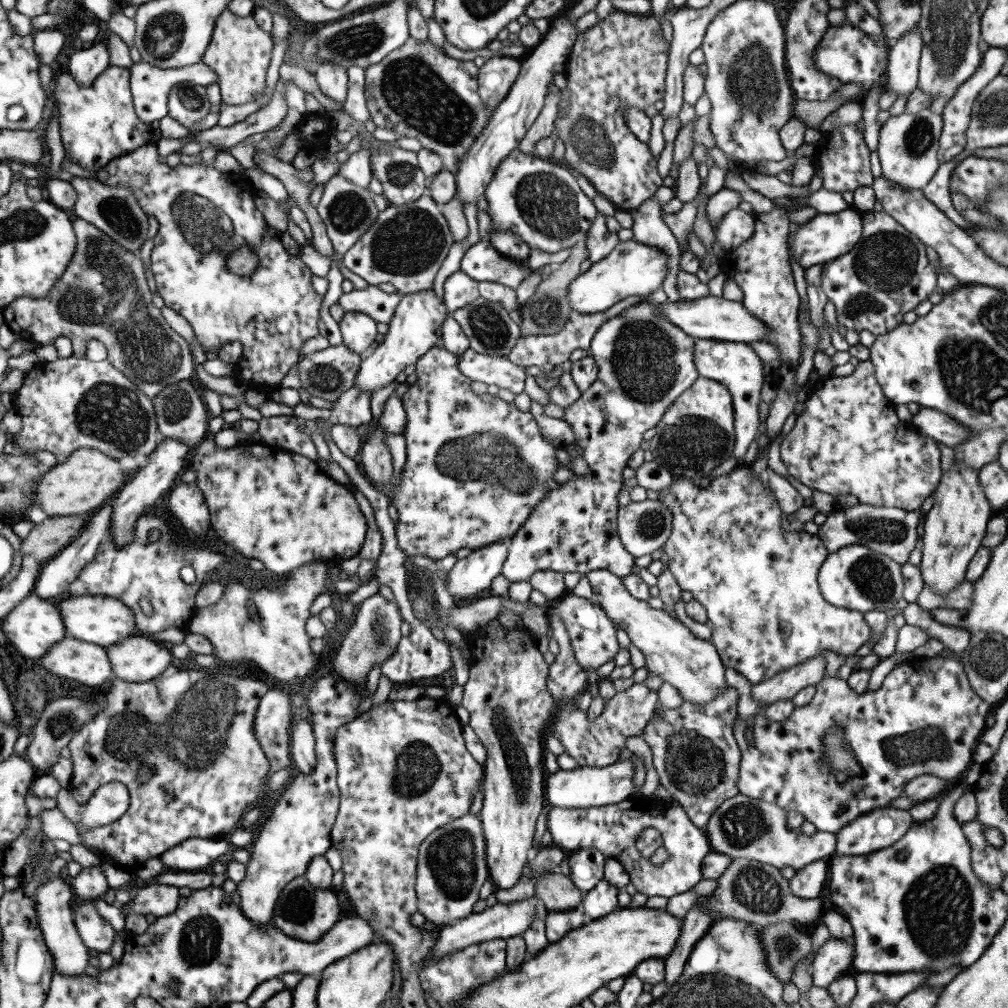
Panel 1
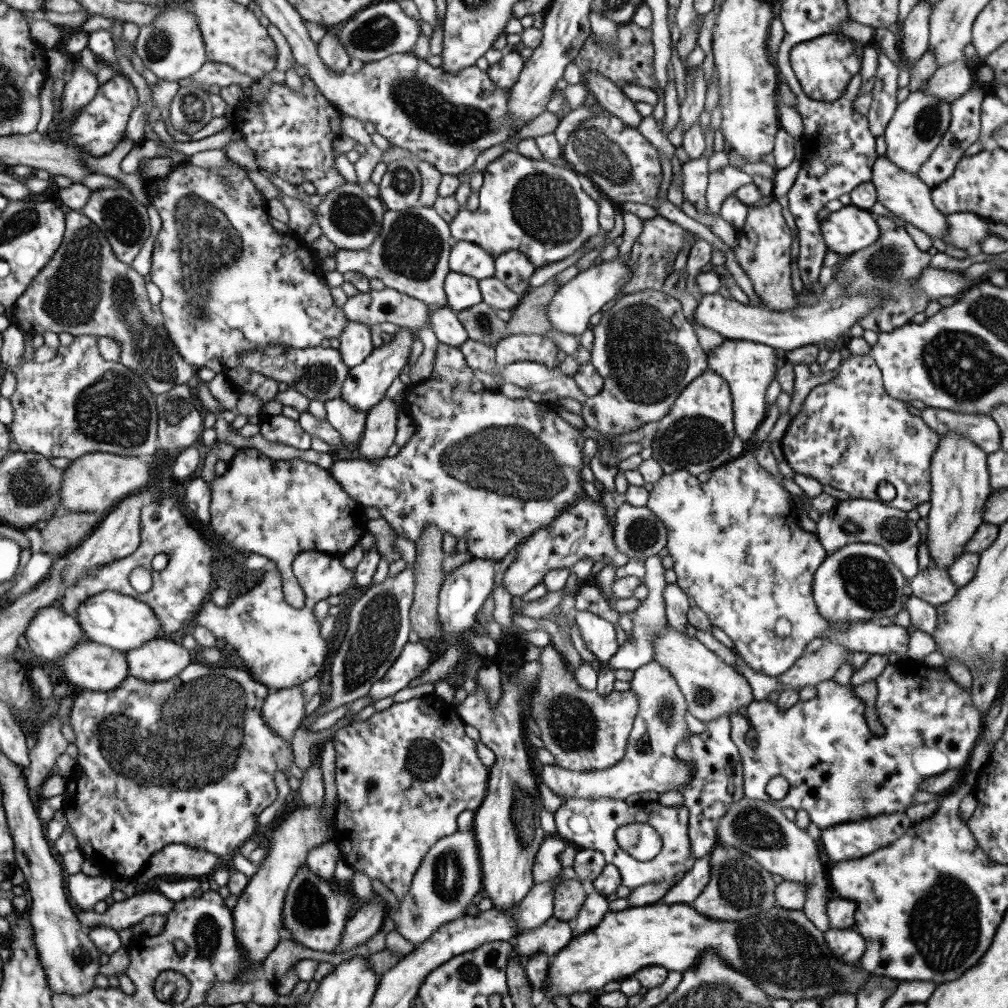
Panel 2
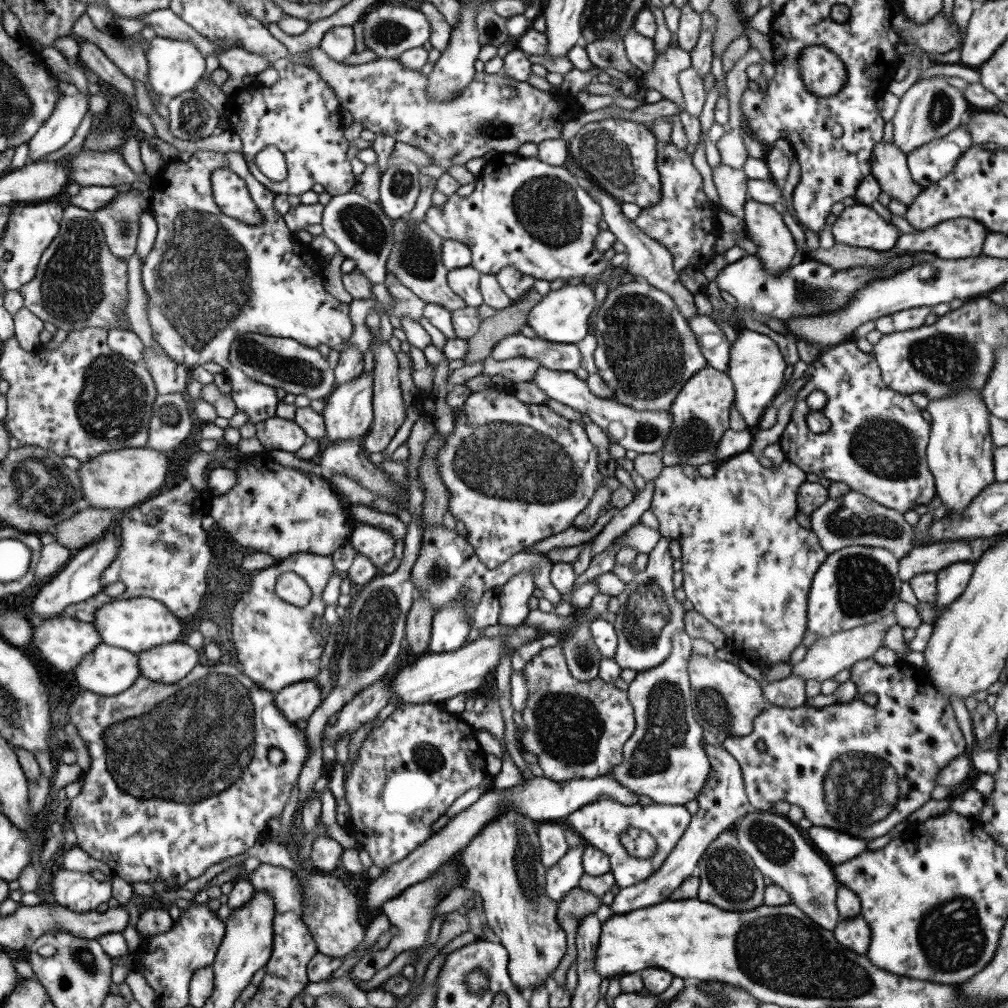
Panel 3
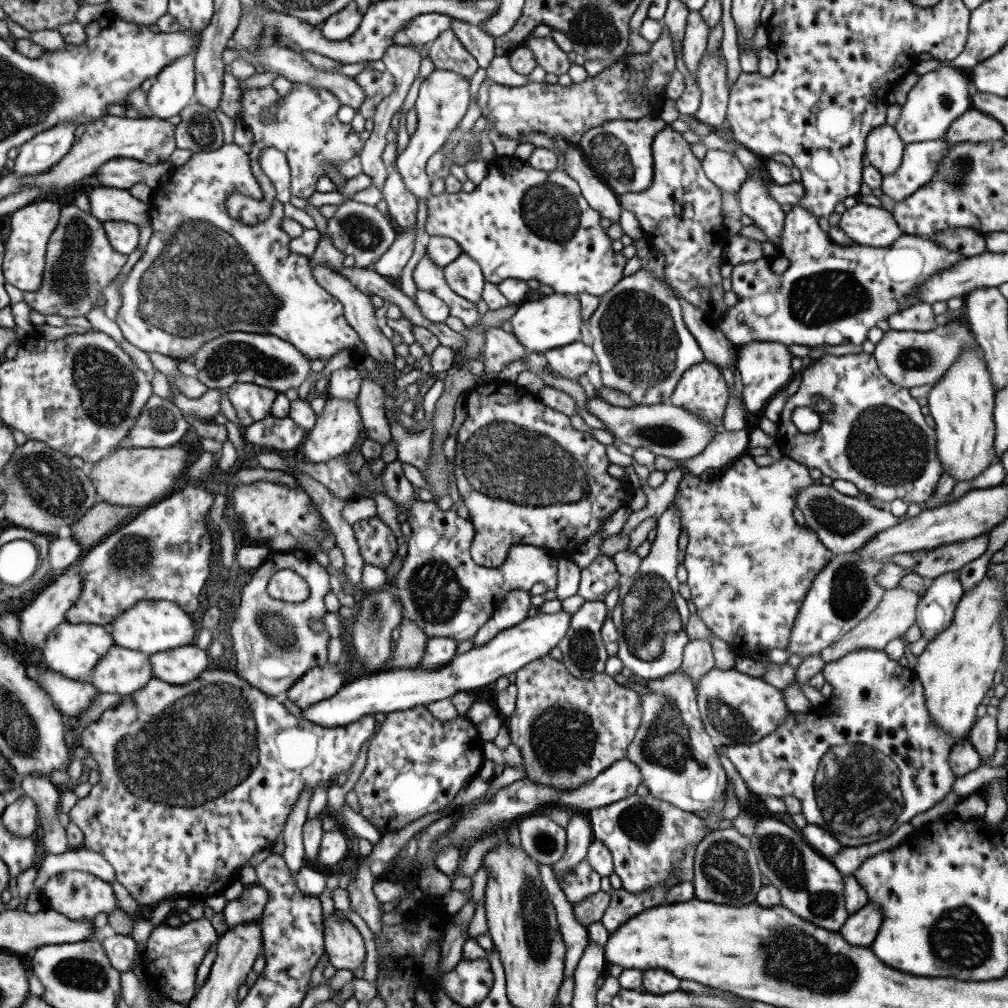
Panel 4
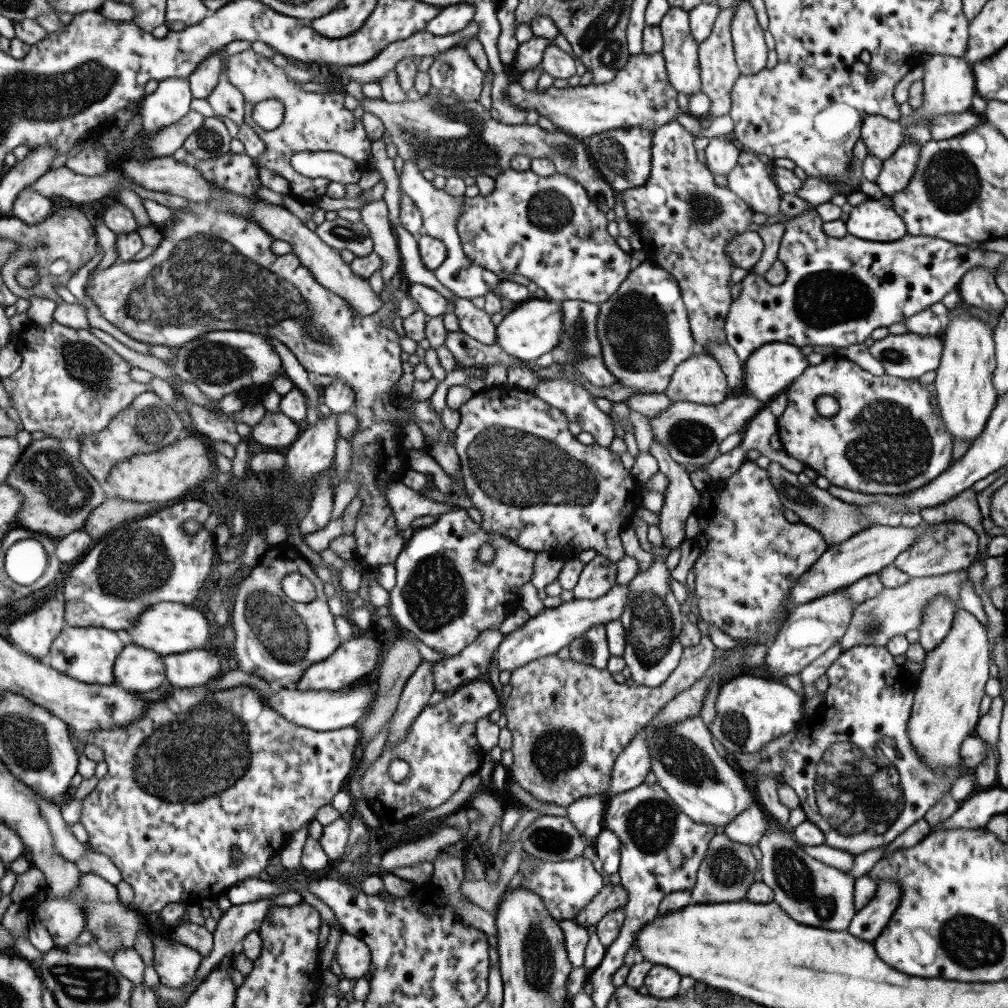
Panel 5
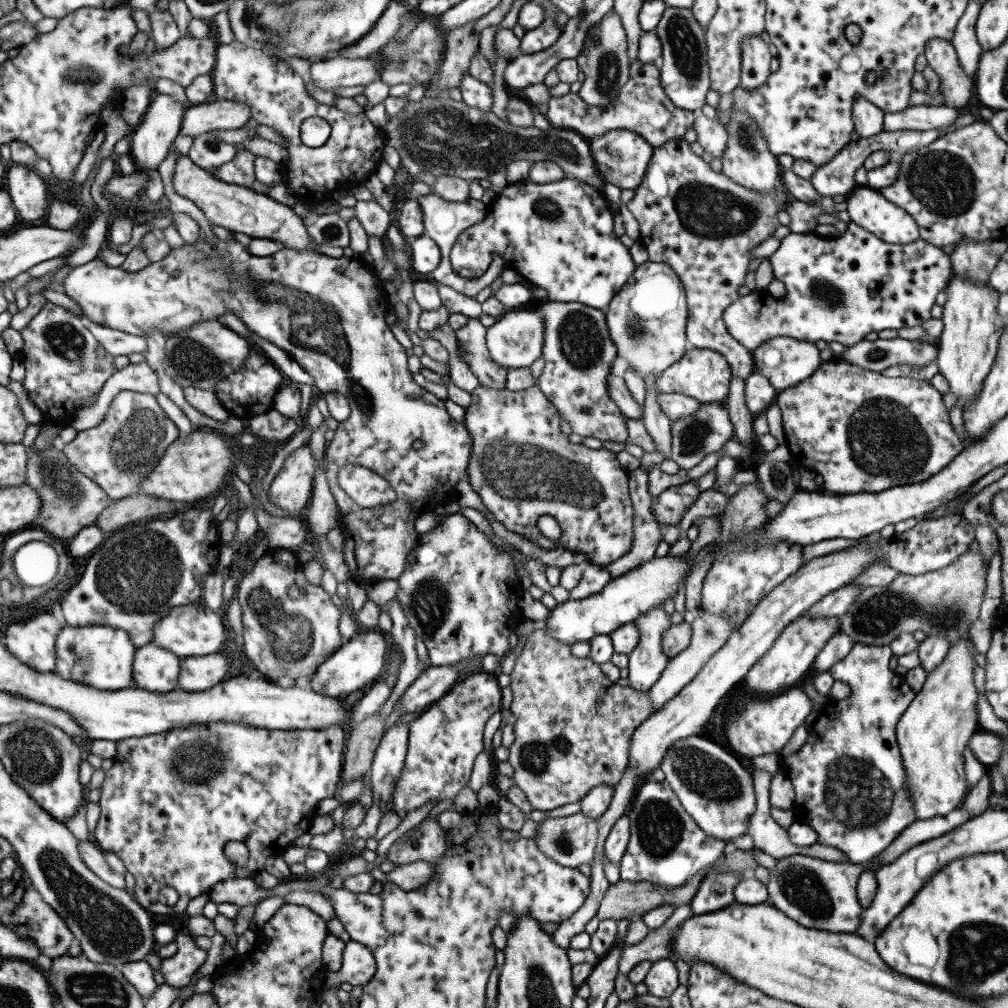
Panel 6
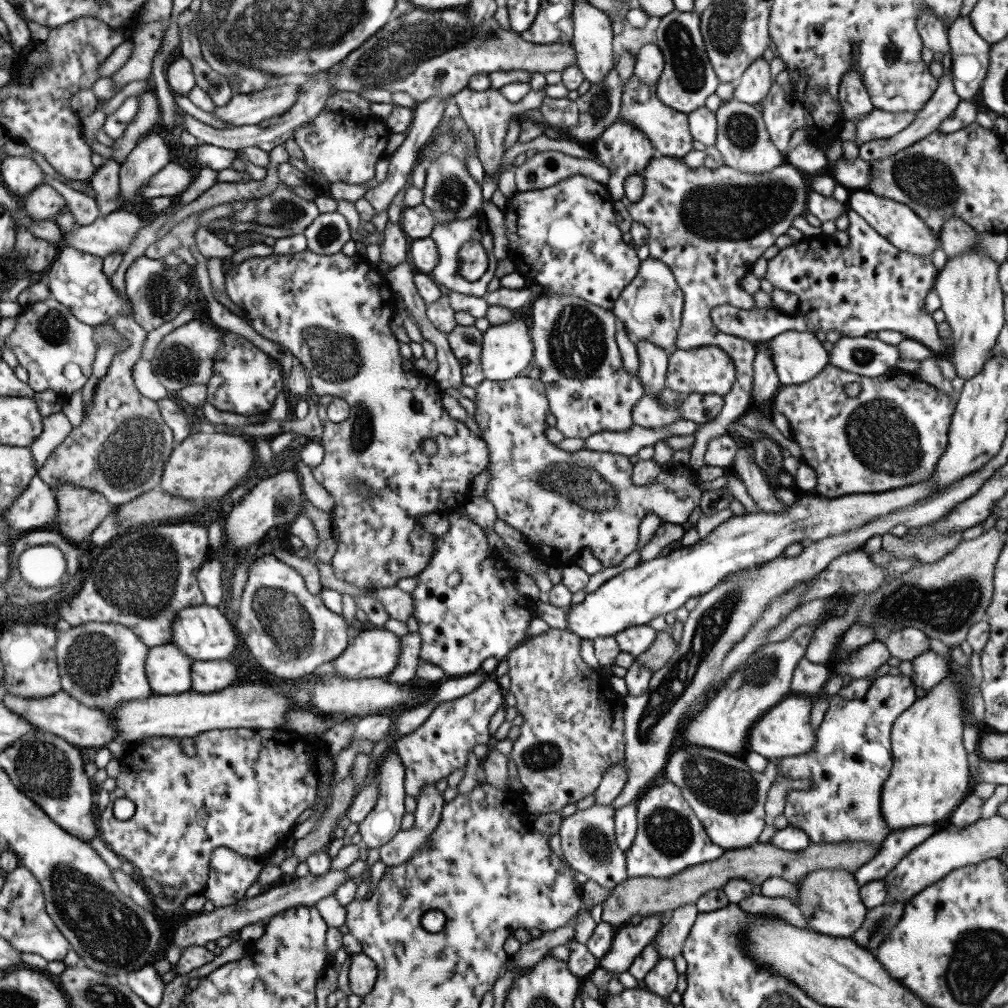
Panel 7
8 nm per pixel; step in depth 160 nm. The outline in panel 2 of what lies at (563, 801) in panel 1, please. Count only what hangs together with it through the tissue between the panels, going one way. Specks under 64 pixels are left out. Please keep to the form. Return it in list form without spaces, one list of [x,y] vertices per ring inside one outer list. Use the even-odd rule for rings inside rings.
[[[643,665],[632,671],[630,689],[636,694],[638,711],[629,731],[626,747],[621,759],[603,770],[577,772],[561,769],[555,765],[543,765],[539,781],[556,796],[572,798],[615,798],[624,800],[628,796],[653,791],[661,794],[680,790],[691,782],[695,772],[693,762],[675,758],[674,746],[686,741],[689,731],[683,719],[686,702],[675,679],[662,666]]]

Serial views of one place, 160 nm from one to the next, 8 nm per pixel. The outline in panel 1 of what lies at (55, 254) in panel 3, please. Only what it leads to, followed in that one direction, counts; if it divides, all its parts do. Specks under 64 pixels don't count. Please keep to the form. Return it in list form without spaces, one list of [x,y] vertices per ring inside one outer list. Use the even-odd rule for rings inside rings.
[[[81,218],[72,222],[76,245],[73,256],[63,271],[61,278],[43,298],[33,299],[20,297],[2,310],[4,324],[11,332],[16,333],[17,339],[32,341],[37,346],[52,344],[55,338],[65,336],[72,344],[72,355],[75,358],[84,356],[85,343],[97,340],[106,348],[106,360],[135,383],[141,392],[150,400],[162,388],[173,382],[189,380],[194,376],[192,356],[185,340],[173,331],[160,310],[152,306],[152,293],[145,282],[143,263],[138,254],[123,248],[111,240],[104,232]]]

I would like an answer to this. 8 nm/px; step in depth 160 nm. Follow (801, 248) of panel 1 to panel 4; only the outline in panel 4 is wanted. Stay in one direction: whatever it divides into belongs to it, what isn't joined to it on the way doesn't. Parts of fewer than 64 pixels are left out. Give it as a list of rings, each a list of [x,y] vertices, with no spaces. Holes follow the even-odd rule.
[[[856,202],[839,216],[838,227],[861,246],[883,248],[895,242],[903,232],[890,211]]]

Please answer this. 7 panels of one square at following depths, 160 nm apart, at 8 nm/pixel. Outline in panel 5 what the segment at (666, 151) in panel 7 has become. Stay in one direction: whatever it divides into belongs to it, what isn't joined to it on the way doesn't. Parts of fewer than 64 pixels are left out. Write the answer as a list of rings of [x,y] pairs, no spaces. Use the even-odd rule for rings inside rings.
[[[655,54],[629,55],[625,66],[615,72],[613,80],[607,84],[587,84],[587,86],[567,86],[554,88],[549,86],[545,92],[523,90],[518,83],[509,83],[505,97],[509,103],[524,112],[535,110],[538,116],[547,118],[556,129],[582,141],[594,134],[606,130],[641,127],[652,132],[661,125],[675,120],[683,110],[677,109],[677,92],[667,82],[663,56]]]

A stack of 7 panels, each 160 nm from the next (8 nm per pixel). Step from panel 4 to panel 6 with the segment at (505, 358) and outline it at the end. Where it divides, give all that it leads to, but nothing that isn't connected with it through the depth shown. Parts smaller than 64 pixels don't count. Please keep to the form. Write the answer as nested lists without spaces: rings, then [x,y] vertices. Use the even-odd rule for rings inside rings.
[[[467,317],[464,325],[454,331],[457,348],[462,350],[460,365],[471,370],[481,386],[504,388],[506,370],[495,364],[486,349],[486,327],[478,317]]]

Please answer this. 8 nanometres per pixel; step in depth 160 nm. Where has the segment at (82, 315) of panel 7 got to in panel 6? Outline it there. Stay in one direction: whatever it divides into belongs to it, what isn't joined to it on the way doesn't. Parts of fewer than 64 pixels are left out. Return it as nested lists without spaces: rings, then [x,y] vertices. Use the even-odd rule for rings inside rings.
[[[202,233],[198,241],[181,241],[178,247],[171,247],[160,261],[132,273],[121,267],[109,267],[95,258],[71,268],[63,279],[64,293],[81,310],[85,319],[95,324],[140,337],[150,330],[158,330],[166,336],[198,322],[221,320],[221,314],[231,310],[259,338],[289,352],[291,358],[314,378],[315,394],[337,391],[344,395],[350,413],[342,424],[337,425],[333,439],[326,443],[322,458],[328,489],[340,512],[338,525],[344,539],[341,548],[343,562],[349,577],[365,584],[395,580],[403,574],[407,557],[415,550],[419,538],[414,530],[416,518],[408,502],[425,502],[432,507],[455,503],[457,494],[453,486],[458,480],[466,480],[471,437],[462,423],[455,422],[447,414],[443,401],[417,385],[408,373],[405,349],[395,340],[382,312],[385,303],[382,281],[372,269],[363,269],[354,258],[343,255],[328,257],[313,250],[283,248],[275,255],[253,256],[245,244],[234,238],[218,239],[213,244]],[[415,440],[421,440],[423,446],[413,449],[411,444]],[[346,464],[363,466],[378,474],[395,491],[395,500],[377,508],[359,507],[337,484],[338,470]]]

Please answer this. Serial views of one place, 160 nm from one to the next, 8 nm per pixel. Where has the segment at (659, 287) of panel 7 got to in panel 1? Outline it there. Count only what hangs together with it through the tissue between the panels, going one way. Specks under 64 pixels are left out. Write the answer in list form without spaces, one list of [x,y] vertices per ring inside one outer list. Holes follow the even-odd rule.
[[[641,302],[641,304],[635,304],[631,307],[625,308],[620,314],[615,315],[613,318],[608,318],[599,328],[595,331],[593,338],[589,345],[589,352],[591,352],[591,358],[595,361],[597,367],[596,379],[589,385],[587,390],[580,393],[579,398],[573,402],[572,405],[564,408],[564,414],[562,419],[570,426],[574,439],[571,444],[576,444],[582,448],[580,456],[585,460],[585,464],[589,467],[589,474],[575,475],[575,478],[571,478],[563,483],[559,483],[554,489],[546,492],[546,497],[543,498],[539,506],[533,508],[529,518],[523,522],[523,526],[519,526],[519,530],[515,532],[515,536],[509,539],[509,545],[507,548],[506,560],[503,562],[502,570],[500,574],[509,582],[529,582],[531,574],[541,571],[559,572],[561,574],[567,572],[576,572],[579,575],[589,573],[591,570],[607,570],[614,576],[623,578],[631,573],[631,567],[634,565],[635,558],[628,554],[621,546],[621,542],[616,534],[616,515],[618,512],[618,491],[622,486],[621,470],[625,468],[627,459],[637,448],[639,448],[639,442],[643,440],[643,432],[653,428],[660,418],[663,416],[667,407],[684,391],[687,390],[697,380],[698,374],[694,367],[693,349],[694,338],[687,336],[682,330],[679,330],[676,326],[673,326],[668,320],[665,320],[659,309],[661,304],[654,306],[650,302]]]

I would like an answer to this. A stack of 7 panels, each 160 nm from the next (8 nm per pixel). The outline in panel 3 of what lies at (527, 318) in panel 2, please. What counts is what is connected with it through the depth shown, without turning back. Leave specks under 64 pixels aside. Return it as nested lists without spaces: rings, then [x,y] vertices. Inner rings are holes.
[[[531,290],[526,292],[523,300],[513,302],[511,306],[507,306],[499,310],[479,323],[477,332],[468,338],[468,353],[461,358],[464,364],[473,364],[479,360],[484,360],[490,356],[491,349],[506,336],[519,333],[521,326],[525,326],[527,322],[527,313],[531,308],[539,303],[542,296]]]

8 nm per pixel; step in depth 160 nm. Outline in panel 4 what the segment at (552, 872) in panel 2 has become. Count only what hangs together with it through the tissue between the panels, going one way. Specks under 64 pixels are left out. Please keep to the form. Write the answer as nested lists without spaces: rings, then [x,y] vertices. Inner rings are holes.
[[[543,814],[520,819],[518,835],[522,849],[539,865],[551,866],[566,849],[566,830]]]

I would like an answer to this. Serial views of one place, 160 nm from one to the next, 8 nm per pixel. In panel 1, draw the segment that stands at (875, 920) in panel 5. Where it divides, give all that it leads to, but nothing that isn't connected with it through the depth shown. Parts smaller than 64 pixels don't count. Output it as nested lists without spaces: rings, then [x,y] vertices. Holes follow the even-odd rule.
[[[829,937],[813,954],[810,975],[815,987],[826,988],[843,973],[849,973],[854,955],[852,938]]]

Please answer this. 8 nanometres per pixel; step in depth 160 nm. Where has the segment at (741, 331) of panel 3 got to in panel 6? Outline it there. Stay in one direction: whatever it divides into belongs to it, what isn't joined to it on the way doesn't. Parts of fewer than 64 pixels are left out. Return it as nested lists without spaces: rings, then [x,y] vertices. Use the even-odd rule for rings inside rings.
[[[788,336],[770,338],[750,352],[754,362],[754,370],[758,370],[761,376],[777,391],[795,386],[804,378],[810,377],[811,373],[823,362],[819,358],[819,351],[811,342],[795,340]]]

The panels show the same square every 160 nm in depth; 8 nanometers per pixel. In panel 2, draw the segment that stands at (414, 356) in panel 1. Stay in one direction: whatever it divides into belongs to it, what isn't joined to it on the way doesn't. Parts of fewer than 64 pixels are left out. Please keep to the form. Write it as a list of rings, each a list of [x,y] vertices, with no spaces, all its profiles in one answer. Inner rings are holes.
[[[400,329],[394,333],[393,338],[386,344],[381,344],[372,349],[372,351],[355,366],[352,366],[343,380],[339,397],[347,402],[349,406],[356,408],[358,411],[366,413],[372,406],[375,406],[387,392],[387,387],[393,378],[400,374],[403,365],[408,362],[410,355],[410,346],[414,340],[414,334],[417,330]]]

